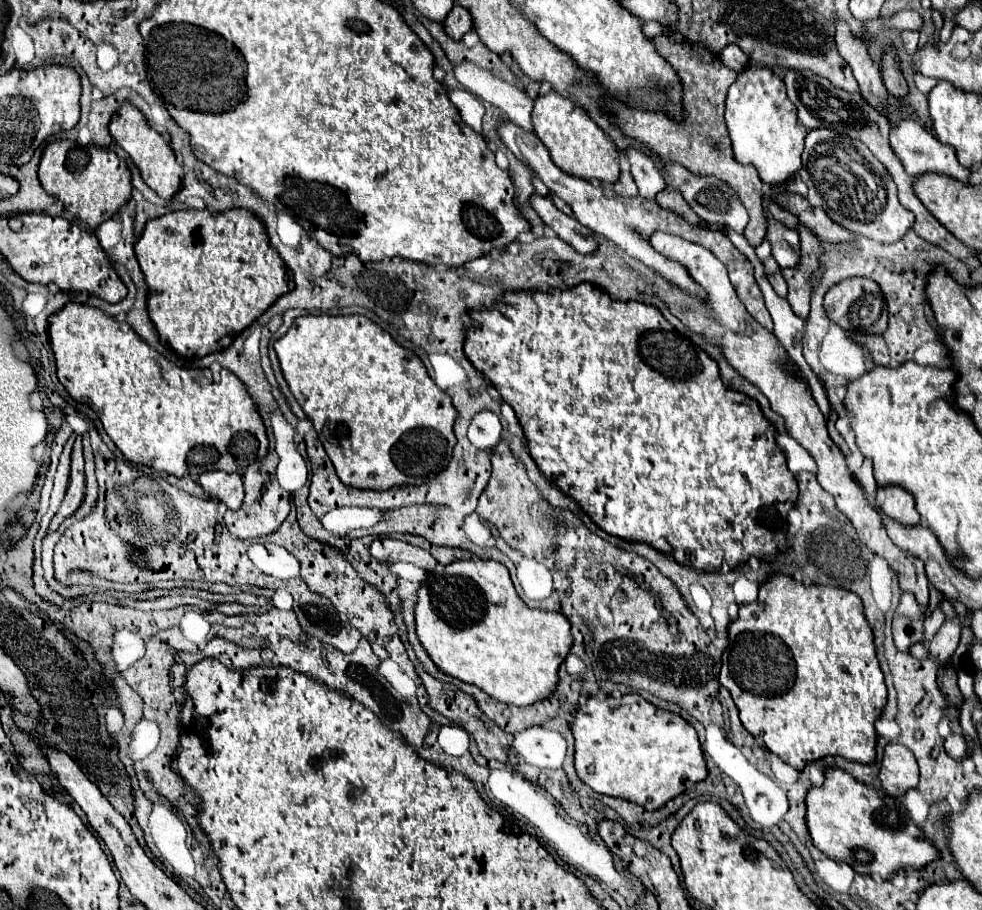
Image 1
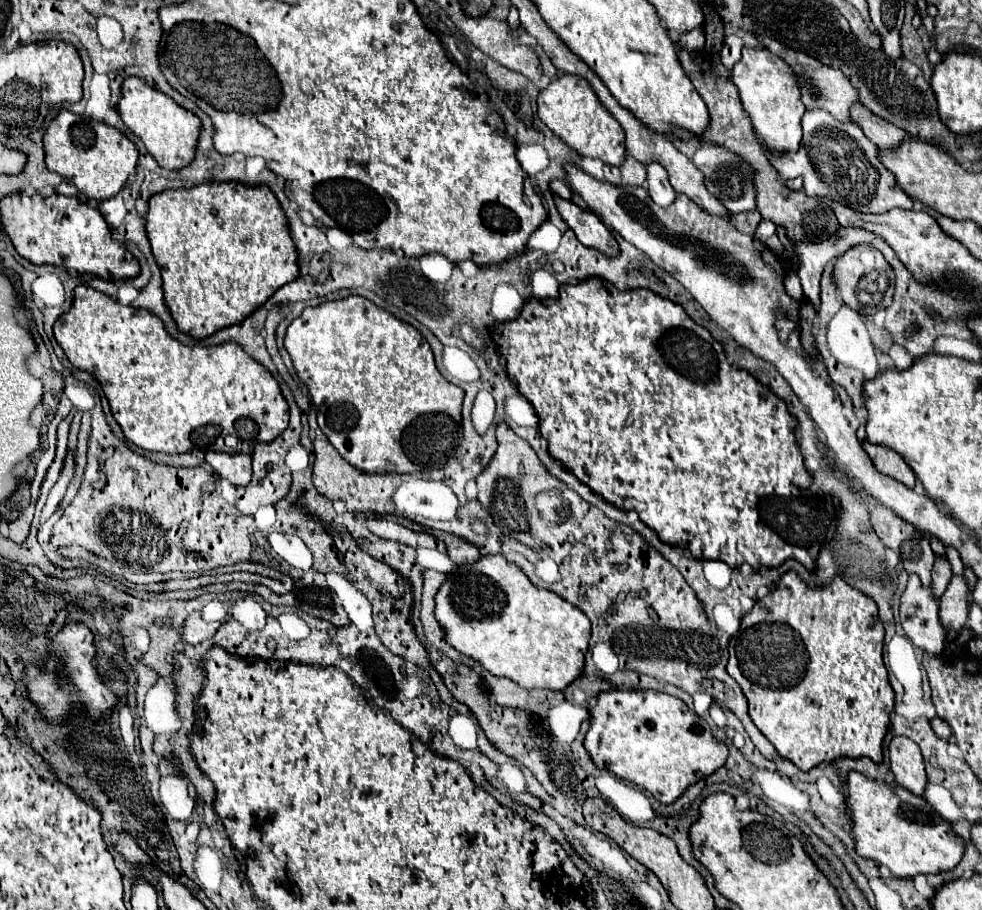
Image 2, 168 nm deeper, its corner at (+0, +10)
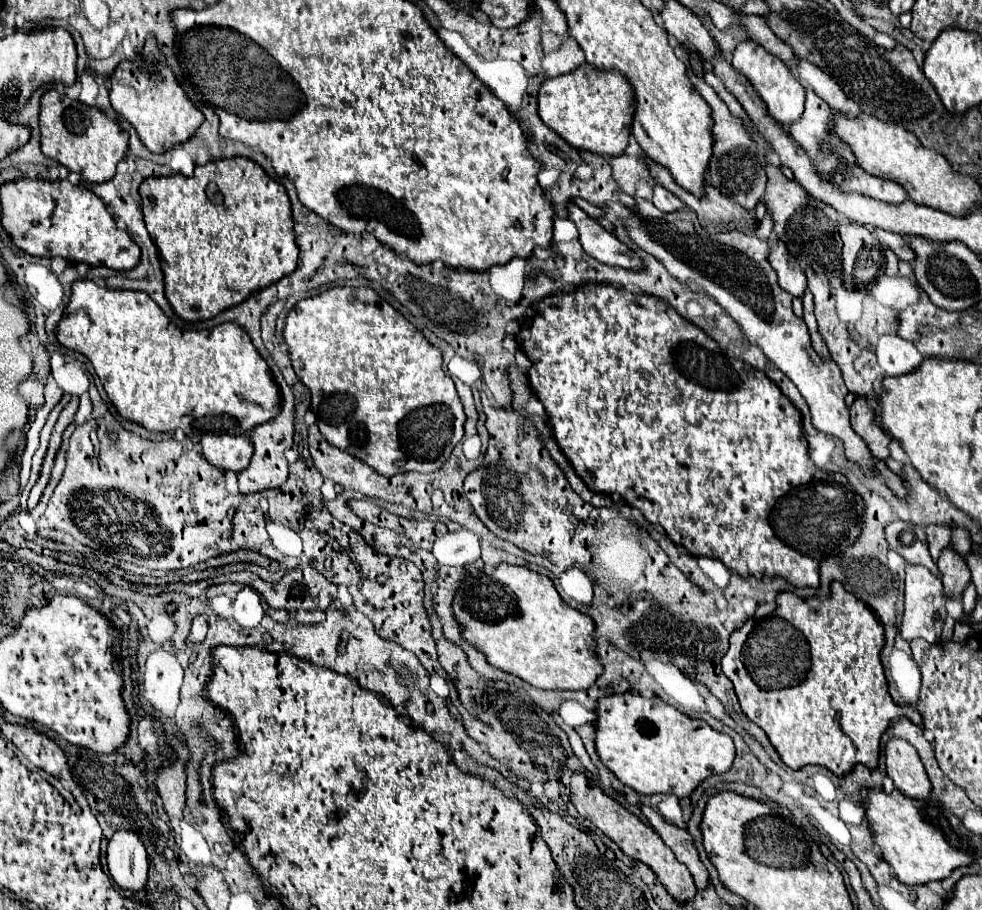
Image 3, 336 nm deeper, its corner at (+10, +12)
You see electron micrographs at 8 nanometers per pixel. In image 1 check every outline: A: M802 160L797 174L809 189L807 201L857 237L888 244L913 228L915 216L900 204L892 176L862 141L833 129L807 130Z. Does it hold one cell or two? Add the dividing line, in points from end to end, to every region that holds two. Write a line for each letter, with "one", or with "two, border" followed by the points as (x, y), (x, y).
A: one

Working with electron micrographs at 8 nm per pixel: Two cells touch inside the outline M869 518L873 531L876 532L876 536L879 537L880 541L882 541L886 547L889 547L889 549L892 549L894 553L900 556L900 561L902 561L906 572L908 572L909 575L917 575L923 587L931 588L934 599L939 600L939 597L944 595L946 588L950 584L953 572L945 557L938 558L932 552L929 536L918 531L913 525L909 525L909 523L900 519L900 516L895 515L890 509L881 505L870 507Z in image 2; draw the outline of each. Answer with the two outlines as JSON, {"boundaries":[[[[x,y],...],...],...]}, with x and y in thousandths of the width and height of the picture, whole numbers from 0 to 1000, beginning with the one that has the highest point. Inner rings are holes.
{"boundaries":[[[[897,555],[886,557],[885,569],[892,589],[902,601],[905,601],[916,611],[916,616],[919,616],[923,629],[926,632],[934,632],[941,646],[948,646],[948,627],[954,611],[949,607],[946,589],[935,584],[930,577],[926,577],[926,575],[916,570],[916,567],[911,566],[906,559]]],[[[954,612],[948,627],[948,648],[951,658],[956,659],[956,656],[961,654],[963,646],[969,637],[969,633],[970,629],[965,615],[962,612]]]]}

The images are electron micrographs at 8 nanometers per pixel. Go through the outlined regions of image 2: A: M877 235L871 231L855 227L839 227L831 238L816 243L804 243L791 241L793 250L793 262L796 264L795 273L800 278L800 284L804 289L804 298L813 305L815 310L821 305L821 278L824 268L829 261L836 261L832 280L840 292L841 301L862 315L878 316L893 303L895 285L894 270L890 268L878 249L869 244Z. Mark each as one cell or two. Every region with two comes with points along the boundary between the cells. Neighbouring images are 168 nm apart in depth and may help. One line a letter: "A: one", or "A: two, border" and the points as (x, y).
A: two, border (868, 244), (861, 243), (851, 246), (835, 260)

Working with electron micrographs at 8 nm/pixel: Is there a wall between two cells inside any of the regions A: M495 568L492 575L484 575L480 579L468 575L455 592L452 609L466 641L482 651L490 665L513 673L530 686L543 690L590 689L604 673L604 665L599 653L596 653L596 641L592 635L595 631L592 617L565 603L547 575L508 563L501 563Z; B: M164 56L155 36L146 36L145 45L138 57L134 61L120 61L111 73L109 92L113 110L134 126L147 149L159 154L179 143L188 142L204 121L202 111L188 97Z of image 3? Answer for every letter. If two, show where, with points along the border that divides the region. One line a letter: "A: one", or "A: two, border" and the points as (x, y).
A: one
B: one

